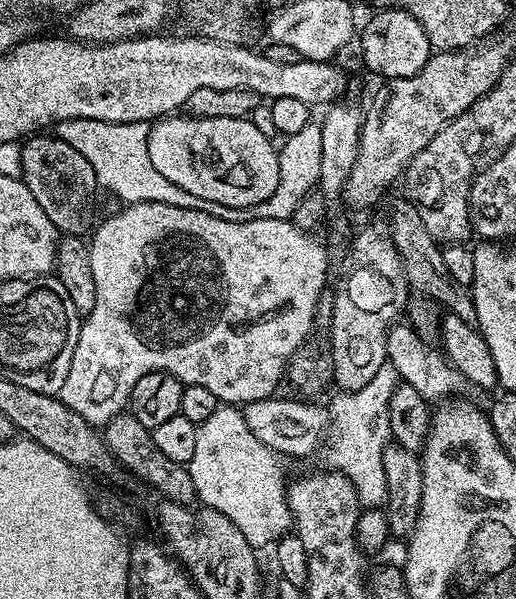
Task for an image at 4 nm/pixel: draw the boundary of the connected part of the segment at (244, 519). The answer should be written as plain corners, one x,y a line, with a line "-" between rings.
219,408
208,422
197,426
195,454
188,468
199,502
226,515
250,546
261,549
285,536
293,524
293,517
286,513
288,481
279,456
264,447
246,425
224,425
232,413
231,408

